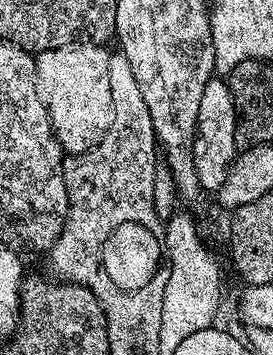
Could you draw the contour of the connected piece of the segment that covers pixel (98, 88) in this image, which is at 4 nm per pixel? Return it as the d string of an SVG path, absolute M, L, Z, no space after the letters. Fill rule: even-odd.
M76 43L68 45L65 49L50 49L35 57L35 80L39 87L39 97L47 104L47 114L51 120L51 126L55 132L55 138L61 143L64 154L82 155L87 153L93 147L97 147L103 142L105 134L112 132L113 125L111 120L115 117L115 93L111 90L111 57L106 53L104 46L99 43Z

